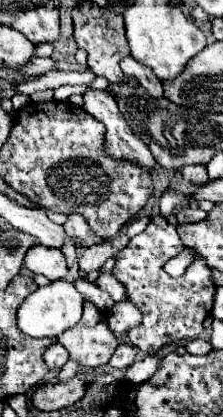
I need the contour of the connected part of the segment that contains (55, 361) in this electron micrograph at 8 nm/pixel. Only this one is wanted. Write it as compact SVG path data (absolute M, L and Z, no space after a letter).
M56 341L48 347L48 351L44 353L44 361L52 371L60 371L62 365L68 361L68 351Z

